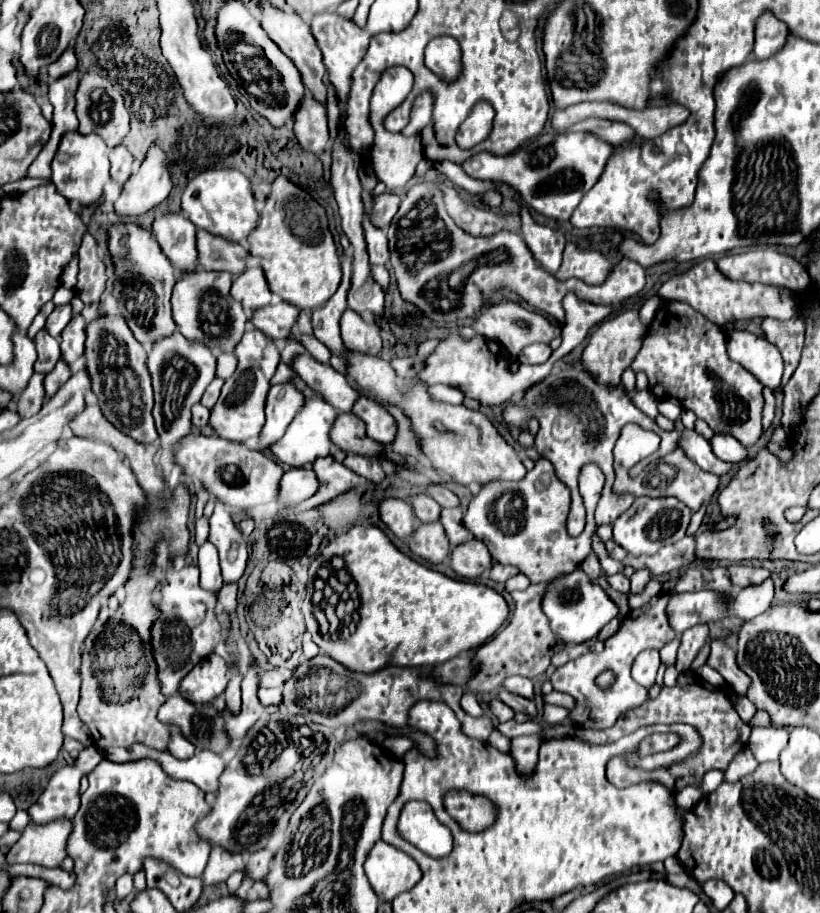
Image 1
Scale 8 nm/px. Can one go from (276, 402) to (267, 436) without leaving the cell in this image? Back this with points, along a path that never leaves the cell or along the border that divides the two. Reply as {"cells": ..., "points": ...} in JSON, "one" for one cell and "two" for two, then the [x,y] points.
{"cells":"one","points":[[275,428]]}

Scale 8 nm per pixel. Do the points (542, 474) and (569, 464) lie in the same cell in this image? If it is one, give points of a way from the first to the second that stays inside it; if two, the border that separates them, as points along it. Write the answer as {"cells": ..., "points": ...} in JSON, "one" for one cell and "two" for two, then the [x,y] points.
{"cells":"two","points":[[543,457],[552,462],[556,476],[565,485],[569,486],[573,495]]}

